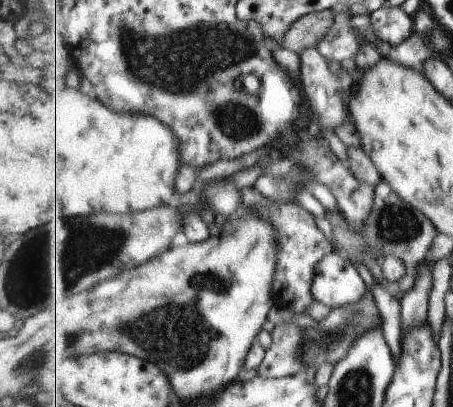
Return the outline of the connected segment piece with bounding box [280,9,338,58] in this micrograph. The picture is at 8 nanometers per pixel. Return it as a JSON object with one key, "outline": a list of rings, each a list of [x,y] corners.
{"outline":[[[330,9],[312,13],[295,22],[280,43],[295,52],[300,58],[308,49],[315,49],[338,22]]]}

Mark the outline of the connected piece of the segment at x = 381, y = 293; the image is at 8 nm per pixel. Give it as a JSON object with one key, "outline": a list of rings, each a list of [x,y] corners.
{"outline":[[[378,284],[371,286],[369,291],[377,304],[377,310],[383,322],[383,336],[391,348],[391,354],[395,360],[401,359],[400,295],[391,296]]]}

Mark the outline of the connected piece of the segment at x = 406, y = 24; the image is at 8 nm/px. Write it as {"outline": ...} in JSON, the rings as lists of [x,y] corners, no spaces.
{"outline":[[[382,7],[370,14],[371,25],[376,36],[391,47],[406,42],[416,31],[413,15],[407,14],[403,7]]]}

